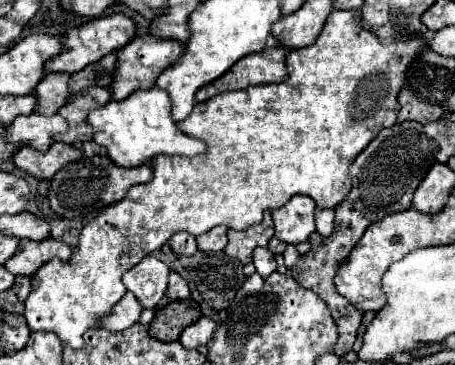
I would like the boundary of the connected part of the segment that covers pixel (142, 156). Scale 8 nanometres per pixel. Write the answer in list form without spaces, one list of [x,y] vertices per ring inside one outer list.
[[[159,87],[135,91],[135,95],[129,95],[123,101],[109,101],[101,109],[91,111],[91,115],[87,115],[87,123],[93,127],[93,141],[107,149],[117,167],[141,167],[159,153],[195,157],[207,151],[203,141],[177,129],[171,119],[169,95]]]

